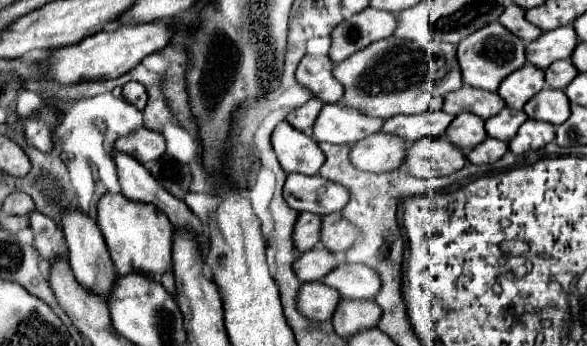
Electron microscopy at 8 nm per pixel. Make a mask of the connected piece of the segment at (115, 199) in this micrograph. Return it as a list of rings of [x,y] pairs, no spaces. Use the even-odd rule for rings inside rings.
[[[104,194],[98,202],[98,226],[104,240],[108,240],[108,252],[118,276],[128,276],[136,270],[138,274],[160,280],[162,274],[172,272],[172,224],[154,206],[126,200],[122,194]]]

